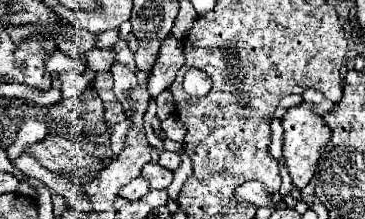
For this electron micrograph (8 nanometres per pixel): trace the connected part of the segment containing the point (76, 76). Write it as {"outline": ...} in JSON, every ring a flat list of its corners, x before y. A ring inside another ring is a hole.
{"outline":[[64,71,60,73,60,81,62,81,62,93,76,93,76,95,84,95,86,87,88,87,88,79,78,73,78,71],[68,89,68,91,66,91]]}

